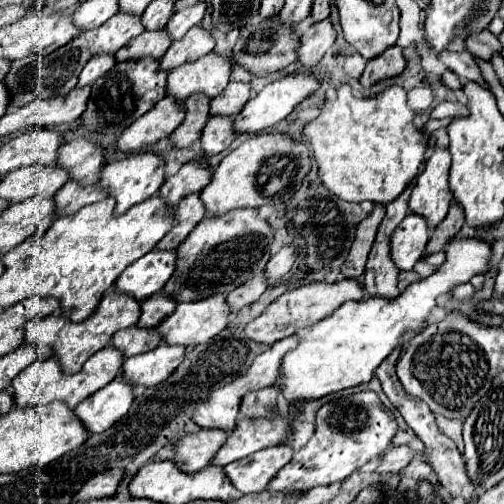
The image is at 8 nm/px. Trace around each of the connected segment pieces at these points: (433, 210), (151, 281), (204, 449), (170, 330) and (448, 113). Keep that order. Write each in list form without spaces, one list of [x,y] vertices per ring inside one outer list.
[[[435,146],[431,158],[425,162],[423,174],[415,180],[415,188],[409,198],[409,210],[425,216],[429,228],[435,228],[447,216],[451,204],[449,166],[449,150],[445,146]]]
[[[151,250],[125,268],[117,278],[115,290],[133,296],[137,302],[159,292],[175,270],[175,250]]]
[[[201,430],[197,434],[187,434],[179,438],[175,446],[175,464],[183,472],[199,472],[209,468],[219,448],[225,444],[225,430]]]
[[[225,296],[205,298],[199,302],[177,304],[175,312],[157,326],[161,342],[171,346],[197,346],[209,342],[229,324],[229,310]]]
[[[441,102],[439,106],[435,106],[429,114],[429,118],[457,118],[457,116],[465,116],[467,110],[459,104],[459,102]]]

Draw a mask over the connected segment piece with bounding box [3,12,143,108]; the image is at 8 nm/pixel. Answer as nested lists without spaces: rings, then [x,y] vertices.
[[[119,12],[113,18],[109,18],[105,24],[101,24],[99,28],[81,32],[77,38],[73,38],[65,46],[57,48],[53,54],[49,54],[45,58],[27,56],[23,60],[13,60],[7,76],[3,78],[3,84],[9,92],[11,108],[25,106],[37,98],[55,98],[55,96],[69,94],[77,86],[77,78],[89,58],[93,58],[97,54],[115,54],[119,48],[123,48],[131,38],[139,36],[141,32],[143,32],[143,26],[141,26],[139,16],[127,16],[127,14]]]

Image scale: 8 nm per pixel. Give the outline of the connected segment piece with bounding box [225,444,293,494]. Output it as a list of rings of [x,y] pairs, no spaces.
[[[279,444],[227,464],[225,474],[241,494],[263,492],[275,474],[291,462],[291,458],[293,450],[287,444]]]

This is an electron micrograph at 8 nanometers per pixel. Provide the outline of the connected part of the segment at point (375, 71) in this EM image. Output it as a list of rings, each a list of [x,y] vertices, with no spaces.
[[[389,46],[383,54],[369,58],[365,64],[365,70],[361,74],[361,84],[371,86],[373,82],[387,78],[387,76],[397,76],[405,68],[405,58],[401,46]]]

